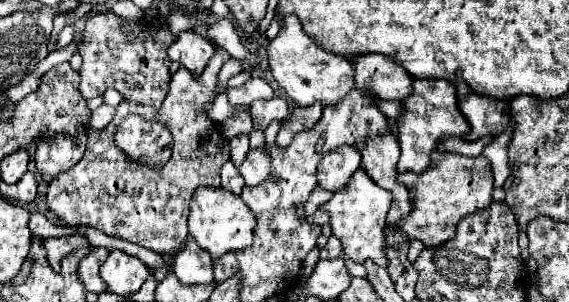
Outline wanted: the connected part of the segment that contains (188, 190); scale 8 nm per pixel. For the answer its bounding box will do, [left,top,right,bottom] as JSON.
[45,48,229,256]

